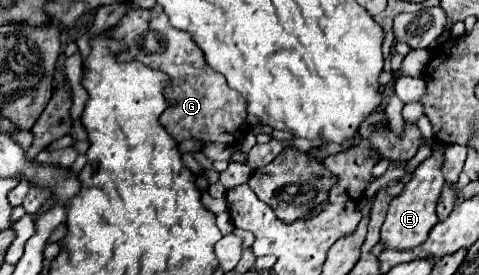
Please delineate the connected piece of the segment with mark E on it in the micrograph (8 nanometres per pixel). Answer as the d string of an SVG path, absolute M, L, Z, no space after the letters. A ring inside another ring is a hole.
M434 151L426 161L422 161L416 167L416 171L412 173L412 179L404 187L404 191L392 199L386 221L380 229L380 243L384 245L384 249L402 249L404 251L404 249L414 249L426 241L430 229L438 223L436 201L438 201L438 195L444 185L440 167L442 167L442 153Z

